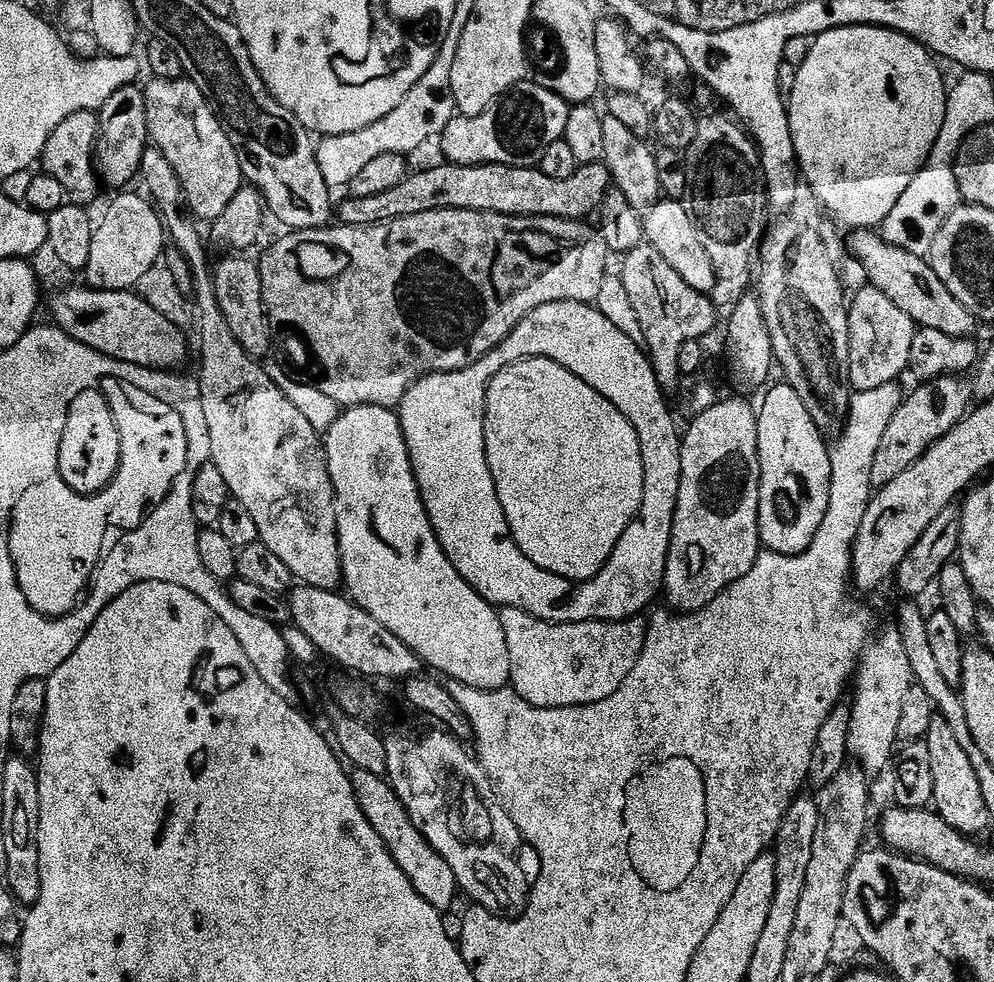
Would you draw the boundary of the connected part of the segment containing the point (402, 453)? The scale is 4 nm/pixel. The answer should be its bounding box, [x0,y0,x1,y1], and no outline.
[322,404,510,692]

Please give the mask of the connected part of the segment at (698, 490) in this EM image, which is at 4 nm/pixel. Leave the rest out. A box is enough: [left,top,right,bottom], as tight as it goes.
[662,399,762,614]

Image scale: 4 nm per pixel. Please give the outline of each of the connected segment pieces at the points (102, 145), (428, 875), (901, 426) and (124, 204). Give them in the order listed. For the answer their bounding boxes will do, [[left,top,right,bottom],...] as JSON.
[[94,85,148,189],[350,770,458,913],[868,375,974,489],[84,193,166,292]]

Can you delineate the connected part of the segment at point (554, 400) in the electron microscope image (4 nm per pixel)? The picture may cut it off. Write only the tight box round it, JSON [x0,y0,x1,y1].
[484,356,644,580]

